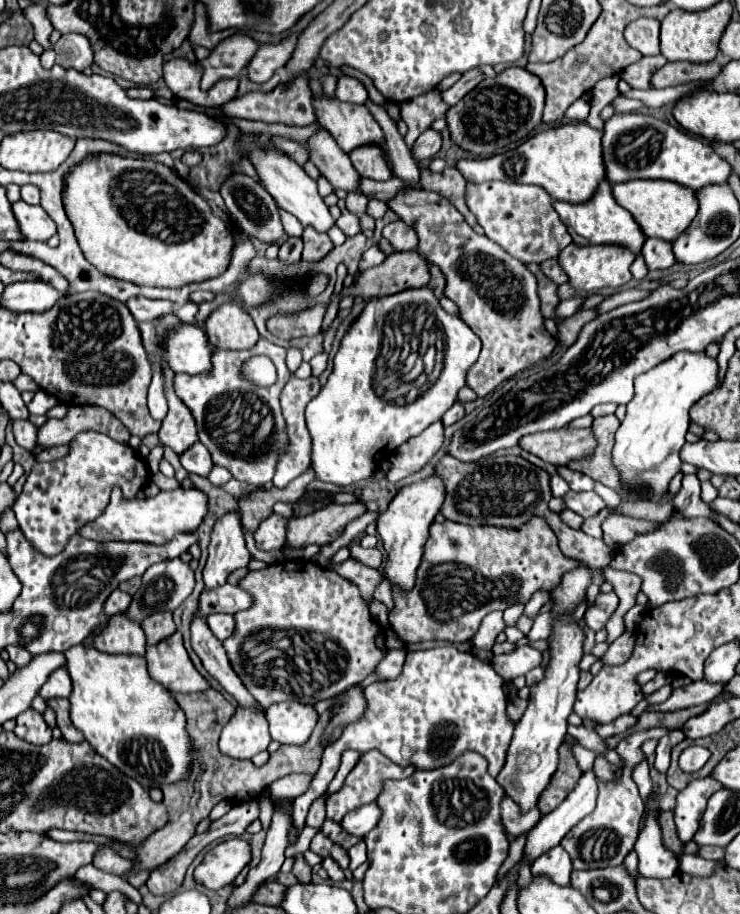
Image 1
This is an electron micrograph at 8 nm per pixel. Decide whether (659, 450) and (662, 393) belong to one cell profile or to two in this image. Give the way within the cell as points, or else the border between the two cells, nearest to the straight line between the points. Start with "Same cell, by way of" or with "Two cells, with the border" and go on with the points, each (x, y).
Same cell, by way of (663, 422)

